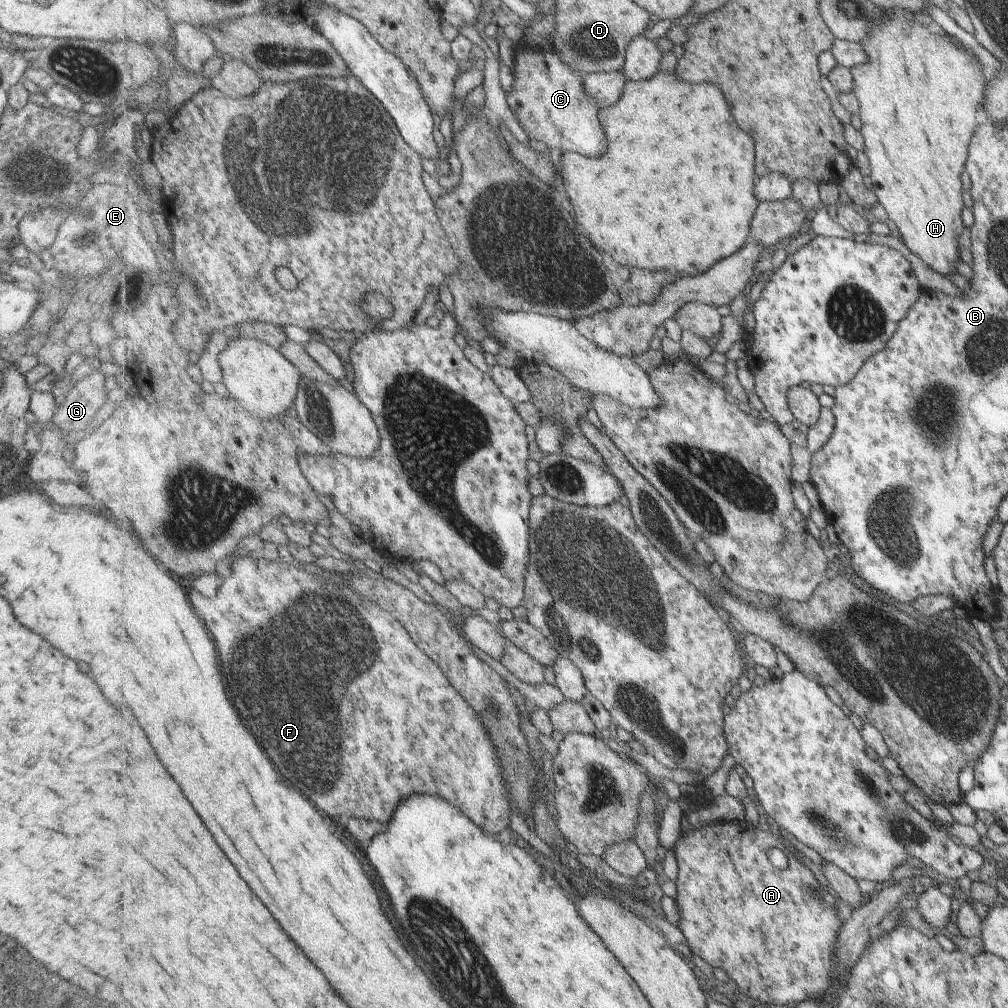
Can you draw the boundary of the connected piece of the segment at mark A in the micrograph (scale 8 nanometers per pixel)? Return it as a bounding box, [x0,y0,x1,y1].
[675,821,846,1005]

